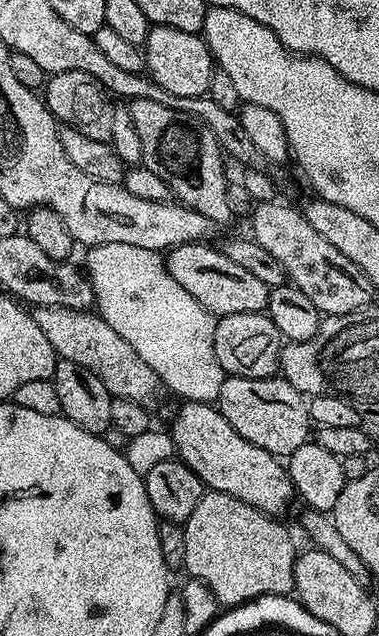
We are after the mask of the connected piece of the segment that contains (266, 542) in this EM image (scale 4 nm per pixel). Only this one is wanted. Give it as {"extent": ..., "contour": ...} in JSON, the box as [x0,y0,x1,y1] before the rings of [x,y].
{"extent":[183,490,299,607],"contour":[[[209,490],[183,525],[183,541],[187,544],[184,573],[207,584],[222,607],[237,607],[265,594],[294,593],[299,550],[293,547],[288,528],[274,515],[265,514],[235,496]]]}

